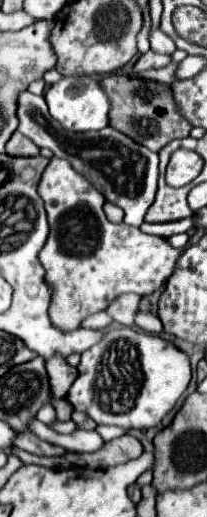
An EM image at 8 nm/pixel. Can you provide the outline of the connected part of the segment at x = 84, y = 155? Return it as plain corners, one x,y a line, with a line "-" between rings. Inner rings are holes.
24,91
16,101
16,117
20,121
18,131
30,137
38,147
46,147
58,159
66,159
82,177
86,177
96,189
104,193
104,197
124,211
124,223
132,227
140,227
148,207
156,195
158,181
158,153
138,145
124,133
116,129
100,129
92,133
68,133
60,129
60,125
50,117
44,97
32,95

